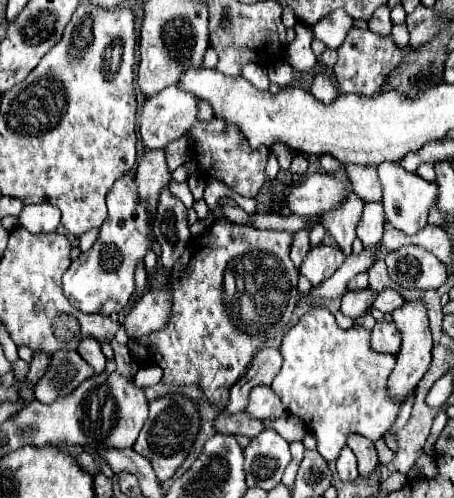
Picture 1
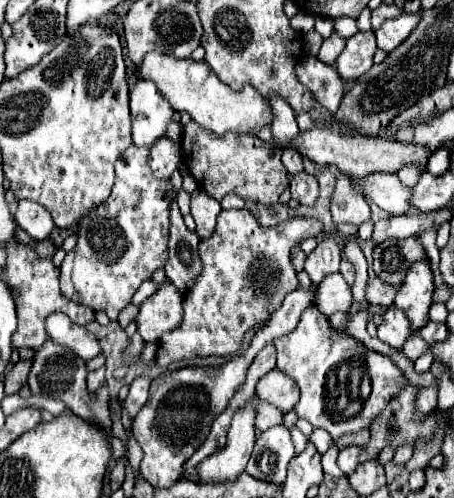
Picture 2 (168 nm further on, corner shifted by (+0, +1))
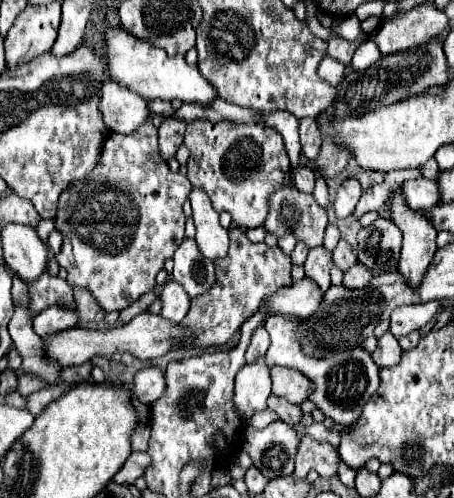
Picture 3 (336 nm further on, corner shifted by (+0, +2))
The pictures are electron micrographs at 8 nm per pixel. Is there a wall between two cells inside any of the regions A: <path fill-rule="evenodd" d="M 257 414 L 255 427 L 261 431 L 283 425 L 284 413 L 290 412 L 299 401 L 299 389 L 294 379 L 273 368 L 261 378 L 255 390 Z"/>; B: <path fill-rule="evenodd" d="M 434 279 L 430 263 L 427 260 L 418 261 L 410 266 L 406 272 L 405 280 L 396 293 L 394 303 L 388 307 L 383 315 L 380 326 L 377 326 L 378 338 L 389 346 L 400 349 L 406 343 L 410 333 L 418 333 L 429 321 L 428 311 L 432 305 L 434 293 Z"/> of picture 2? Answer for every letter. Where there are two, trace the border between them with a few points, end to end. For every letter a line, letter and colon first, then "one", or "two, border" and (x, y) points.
A: two, border (256, 399), (259, 398), (272, 403), (283, 413)
B: two, border (392, 305), (398, 307), (409, 320), (411, 332)

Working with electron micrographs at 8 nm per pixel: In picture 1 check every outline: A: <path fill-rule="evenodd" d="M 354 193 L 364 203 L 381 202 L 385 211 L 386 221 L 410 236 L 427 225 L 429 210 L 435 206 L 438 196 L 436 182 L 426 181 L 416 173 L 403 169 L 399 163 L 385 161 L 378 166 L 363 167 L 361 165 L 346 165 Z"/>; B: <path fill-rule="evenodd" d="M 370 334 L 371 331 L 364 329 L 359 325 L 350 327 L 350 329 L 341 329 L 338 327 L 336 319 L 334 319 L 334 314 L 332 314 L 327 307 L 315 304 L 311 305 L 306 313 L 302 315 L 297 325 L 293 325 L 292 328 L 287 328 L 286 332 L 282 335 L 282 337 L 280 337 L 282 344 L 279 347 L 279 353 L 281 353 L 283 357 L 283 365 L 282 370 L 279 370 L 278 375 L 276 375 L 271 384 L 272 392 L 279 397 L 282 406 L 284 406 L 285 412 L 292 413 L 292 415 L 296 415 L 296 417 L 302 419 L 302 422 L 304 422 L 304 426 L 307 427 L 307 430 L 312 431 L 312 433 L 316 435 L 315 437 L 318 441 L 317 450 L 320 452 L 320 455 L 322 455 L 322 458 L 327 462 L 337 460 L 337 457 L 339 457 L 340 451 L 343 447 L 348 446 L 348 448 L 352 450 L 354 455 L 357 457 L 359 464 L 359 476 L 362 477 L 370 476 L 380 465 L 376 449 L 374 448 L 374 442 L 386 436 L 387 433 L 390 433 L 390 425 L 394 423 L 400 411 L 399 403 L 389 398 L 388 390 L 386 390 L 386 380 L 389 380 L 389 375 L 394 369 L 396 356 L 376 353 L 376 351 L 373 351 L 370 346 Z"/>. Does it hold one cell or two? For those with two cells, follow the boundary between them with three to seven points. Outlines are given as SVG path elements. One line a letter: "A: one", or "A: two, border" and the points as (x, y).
A: two, border (377, 166), (376, 174), (381, 186), (381, 201)
B: two, border (373, 442), (361, 434), (351, 433), (345, 440), (346, 445)

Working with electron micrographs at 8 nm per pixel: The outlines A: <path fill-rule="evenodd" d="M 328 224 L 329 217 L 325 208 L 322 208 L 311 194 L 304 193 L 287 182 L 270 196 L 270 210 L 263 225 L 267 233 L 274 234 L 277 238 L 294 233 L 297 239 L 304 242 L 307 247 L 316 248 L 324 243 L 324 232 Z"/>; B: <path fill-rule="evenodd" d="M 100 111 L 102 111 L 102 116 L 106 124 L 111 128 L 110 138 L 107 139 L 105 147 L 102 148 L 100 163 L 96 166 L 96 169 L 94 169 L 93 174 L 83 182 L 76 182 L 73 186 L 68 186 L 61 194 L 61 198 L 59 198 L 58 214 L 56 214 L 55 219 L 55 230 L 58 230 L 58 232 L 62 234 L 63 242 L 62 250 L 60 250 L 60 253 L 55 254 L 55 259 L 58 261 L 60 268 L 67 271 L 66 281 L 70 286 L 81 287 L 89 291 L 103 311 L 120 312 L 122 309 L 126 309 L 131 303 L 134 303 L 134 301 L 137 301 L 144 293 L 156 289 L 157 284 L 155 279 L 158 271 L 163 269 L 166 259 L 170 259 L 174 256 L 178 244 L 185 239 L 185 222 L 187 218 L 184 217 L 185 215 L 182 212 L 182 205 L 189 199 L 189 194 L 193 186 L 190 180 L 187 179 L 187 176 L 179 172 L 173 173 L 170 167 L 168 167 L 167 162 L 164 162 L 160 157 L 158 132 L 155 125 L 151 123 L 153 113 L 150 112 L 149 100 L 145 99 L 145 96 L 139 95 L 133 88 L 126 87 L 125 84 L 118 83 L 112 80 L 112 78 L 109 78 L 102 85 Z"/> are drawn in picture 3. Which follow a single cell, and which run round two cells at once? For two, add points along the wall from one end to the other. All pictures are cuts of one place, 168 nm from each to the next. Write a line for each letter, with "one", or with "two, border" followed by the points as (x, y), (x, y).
A: one
B: two, border (150, 122), (146, 122), (132, 133), (111, 132)

